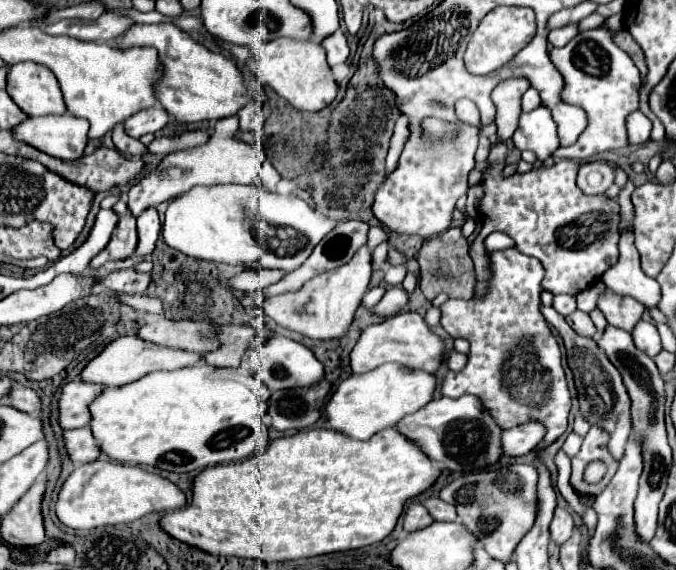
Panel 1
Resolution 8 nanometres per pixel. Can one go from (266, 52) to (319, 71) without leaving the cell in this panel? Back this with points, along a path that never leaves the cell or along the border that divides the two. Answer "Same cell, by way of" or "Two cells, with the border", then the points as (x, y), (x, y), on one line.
Same cell, by way of (270, 65), (299, 76)

